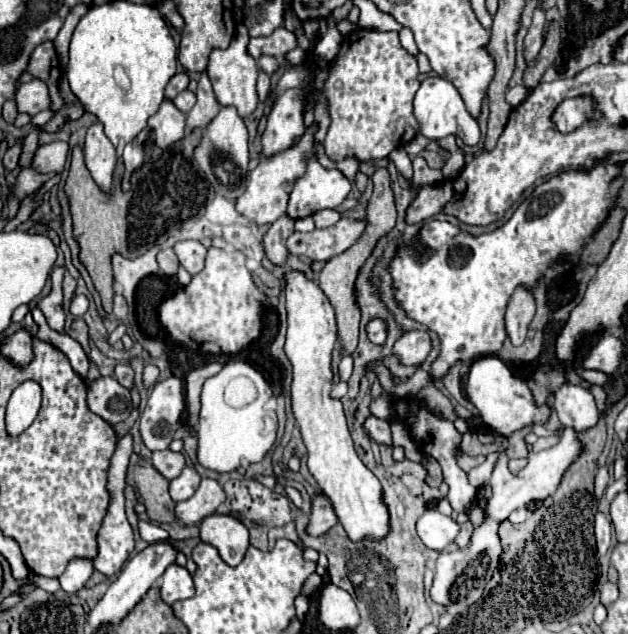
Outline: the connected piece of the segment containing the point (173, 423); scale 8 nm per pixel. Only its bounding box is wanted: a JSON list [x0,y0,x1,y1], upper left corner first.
[141,376,185,450]

